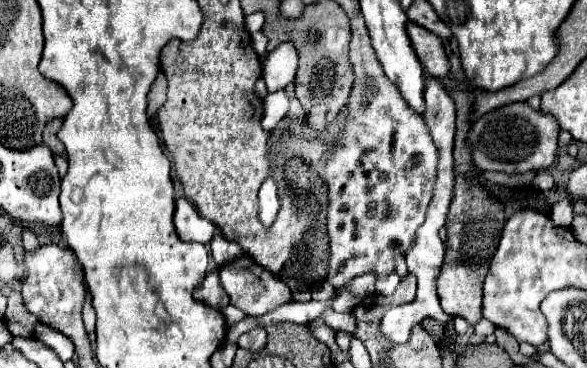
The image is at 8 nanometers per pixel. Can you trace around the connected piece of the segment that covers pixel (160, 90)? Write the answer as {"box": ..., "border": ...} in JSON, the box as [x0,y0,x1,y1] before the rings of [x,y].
{"box":[148,73,166,117],"border":[[[160,73],[148,93],[148,115],[154,117],[158,113],[158,109],[166,103],[166,77]]]}

